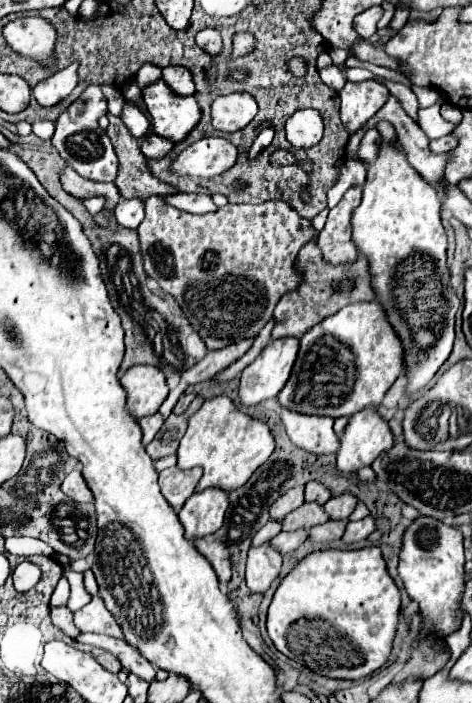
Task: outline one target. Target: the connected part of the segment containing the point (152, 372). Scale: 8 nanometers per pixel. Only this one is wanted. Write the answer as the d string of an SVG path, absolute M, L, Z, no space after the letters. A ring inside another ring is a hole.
M149 365L127 369L121 377L121 385L127 391L127 409L135 419L157 413L169 393L163 371Z

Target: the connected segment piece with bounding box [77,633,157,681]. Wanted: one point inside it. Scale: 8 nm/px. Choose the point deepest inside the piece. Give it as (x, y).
(131, 660)

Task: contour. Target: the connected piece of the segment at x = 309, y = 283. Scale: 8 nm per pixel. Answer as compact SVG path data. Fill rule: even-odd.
M313 239L313 243L307 243L307 247L301 247L301 255L297 255L297 267L301 267L301 271L305 271L305 283L301 283L301 287L297 287L297 289L285 293L281 297L281 301L277 303L277 307L273 311L275 327L271 331L271 337L273 339L301 337L305 331L309 331L313 325L317 325L325 317L337 313L341 307L351 305L353 301L357 303L357 301L377 299L377 295L371 287L369 261L365 261L365 257L361 253L357 253L357 257L359 259L355 259L353 263L329 267L329 263L325 263L315 239Z

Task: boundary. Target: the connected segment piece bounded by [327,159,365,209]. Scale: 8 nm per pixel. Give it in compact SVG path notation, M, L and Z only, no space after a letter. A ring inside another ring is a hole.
M347 159L345 165L341 165L341 175L337 177L337 183L333 183L333 187L329 189L327 209L335 207L347 189L359 187L363 183L365 183L365 163L359 163L355 159Z

